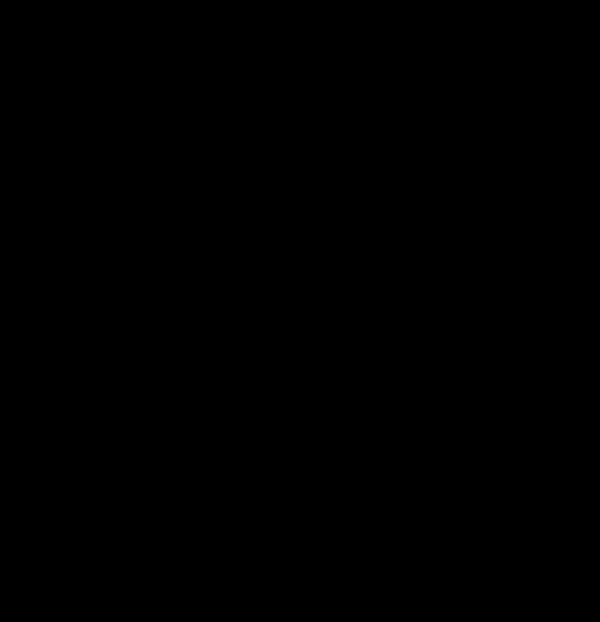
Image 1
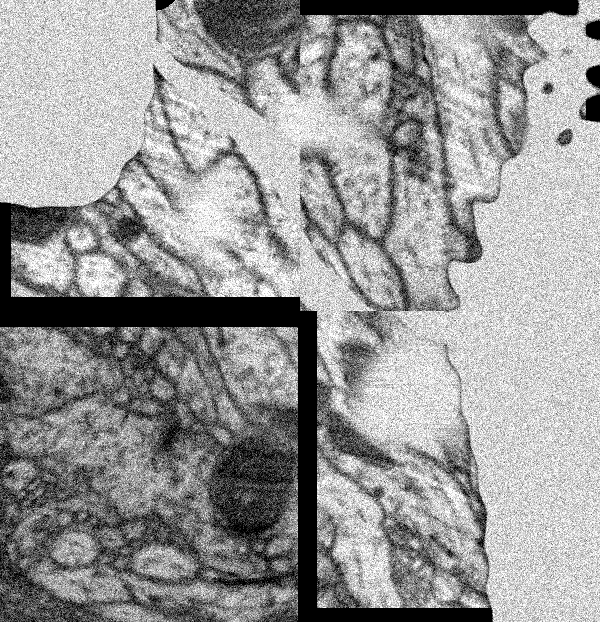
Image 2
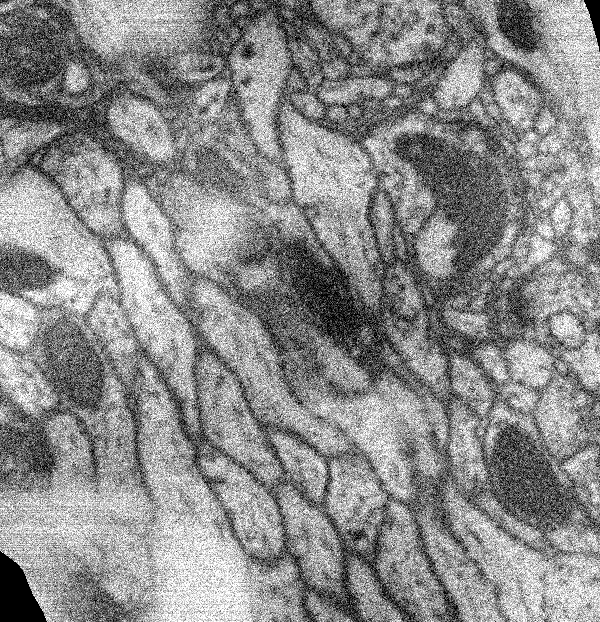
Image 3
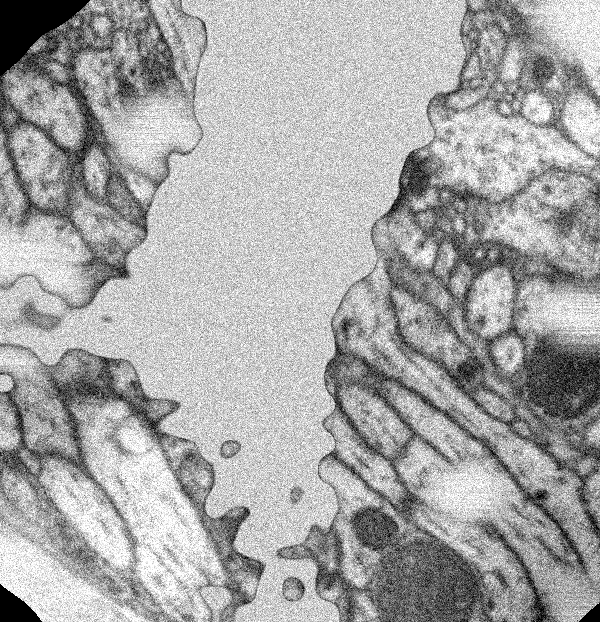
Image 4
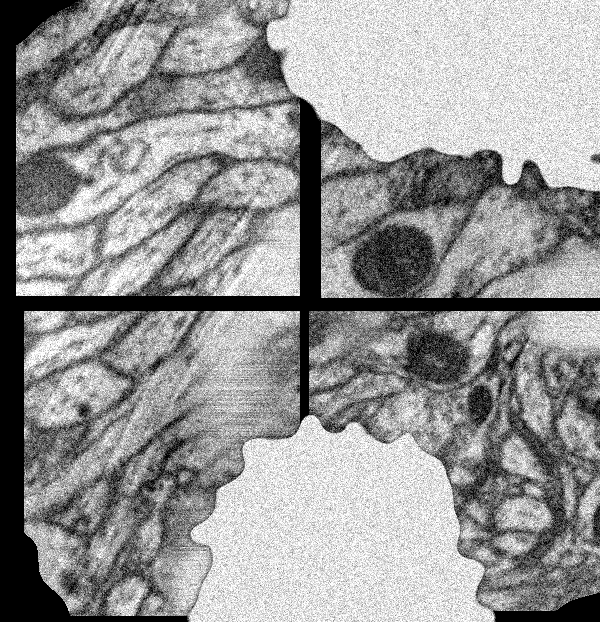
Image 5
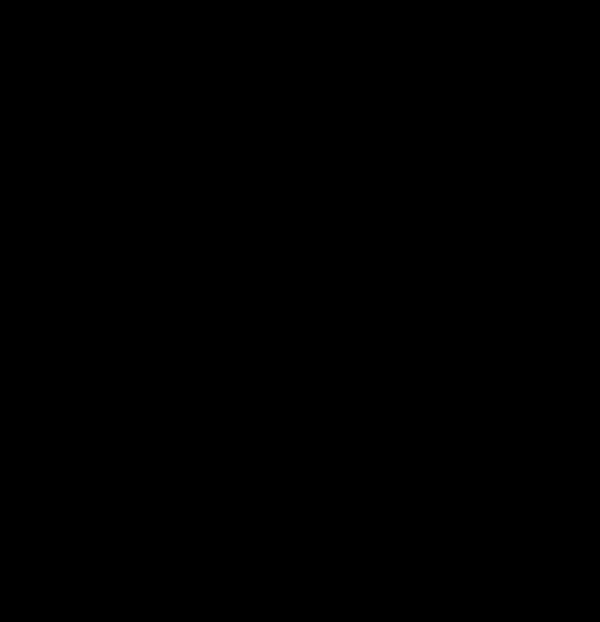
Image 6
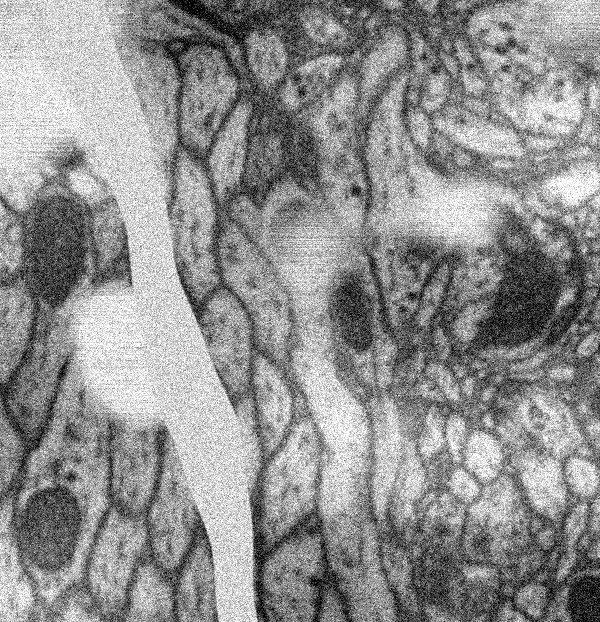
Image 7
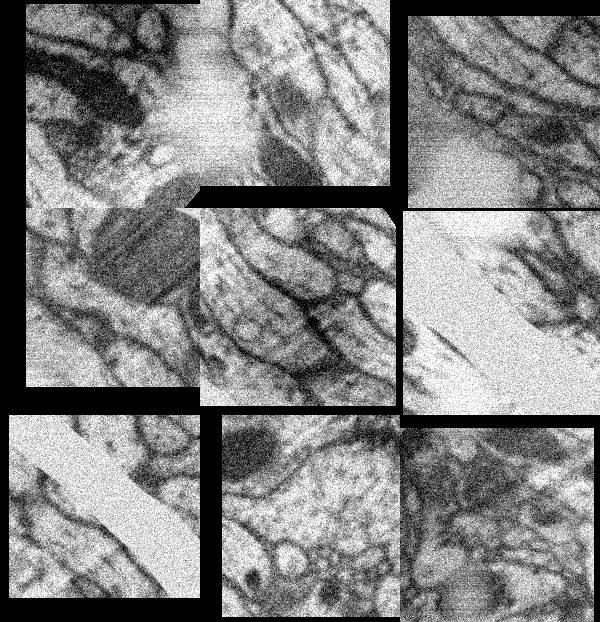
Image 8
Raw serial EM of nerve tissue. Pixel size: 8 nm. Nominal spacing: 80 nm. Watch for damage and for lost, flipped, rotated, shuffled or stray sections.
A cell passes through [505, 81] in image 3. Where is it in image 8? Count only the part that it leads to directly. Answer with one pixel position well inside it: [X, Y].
[393, 597]

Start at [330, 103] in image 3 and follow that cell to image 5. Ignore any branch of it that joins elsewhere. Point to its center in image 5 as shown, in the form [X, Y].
[529, 387]

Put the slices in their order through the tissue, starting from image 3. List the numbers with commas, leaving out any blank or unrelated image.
3, 7, 5, 2, 4, 8

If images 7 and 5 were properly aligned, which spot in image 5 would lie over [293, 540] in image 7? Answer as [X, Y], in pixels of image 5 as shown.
[103, 375]

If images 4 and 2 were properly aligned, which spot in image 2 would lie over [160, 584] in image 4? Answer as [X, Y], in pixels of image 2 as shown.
[485, 72]

